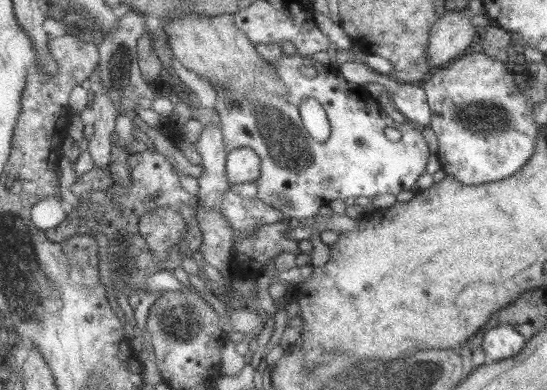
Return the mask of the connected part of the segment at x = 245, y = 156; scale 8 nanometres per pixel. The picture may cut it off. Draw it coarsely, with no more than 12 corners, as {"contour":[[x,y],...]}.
{"contour":[[251,148],[228,154],[232,185],[257,181],[261,156]]}

